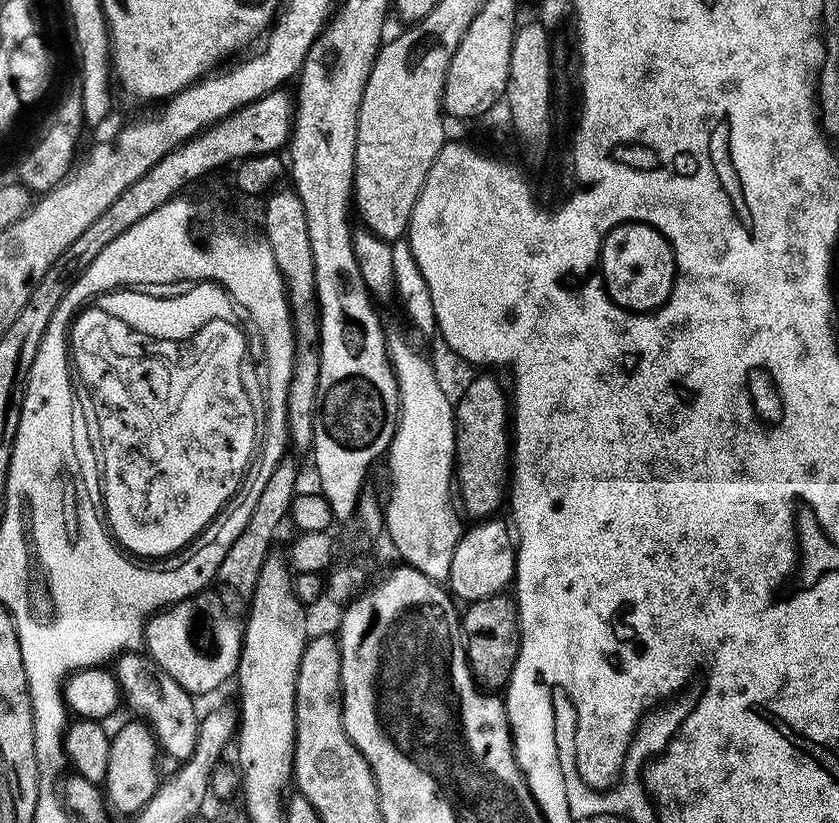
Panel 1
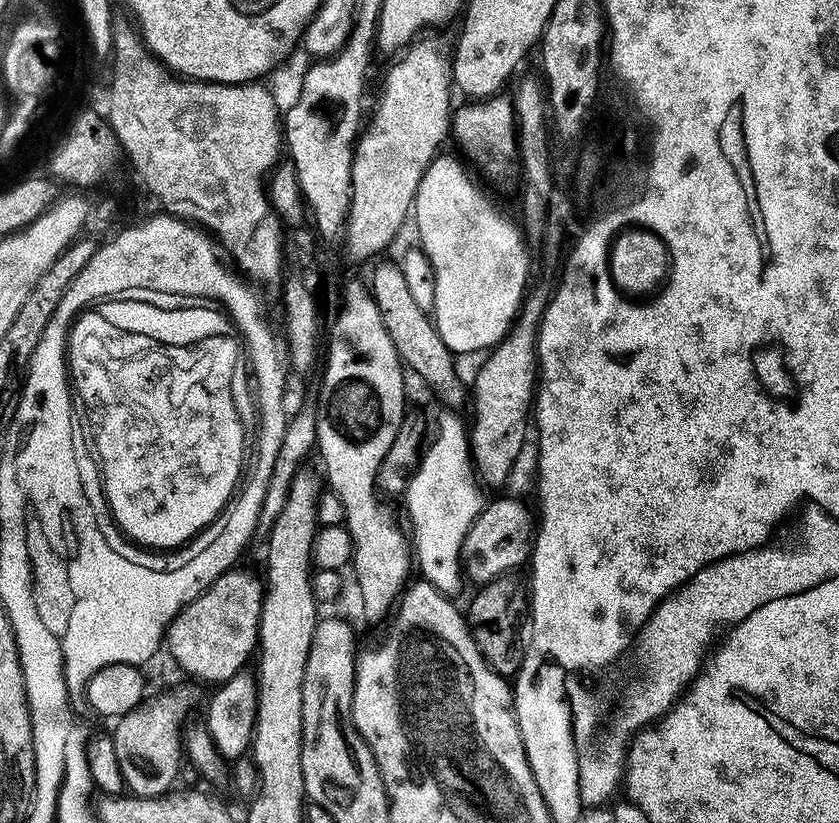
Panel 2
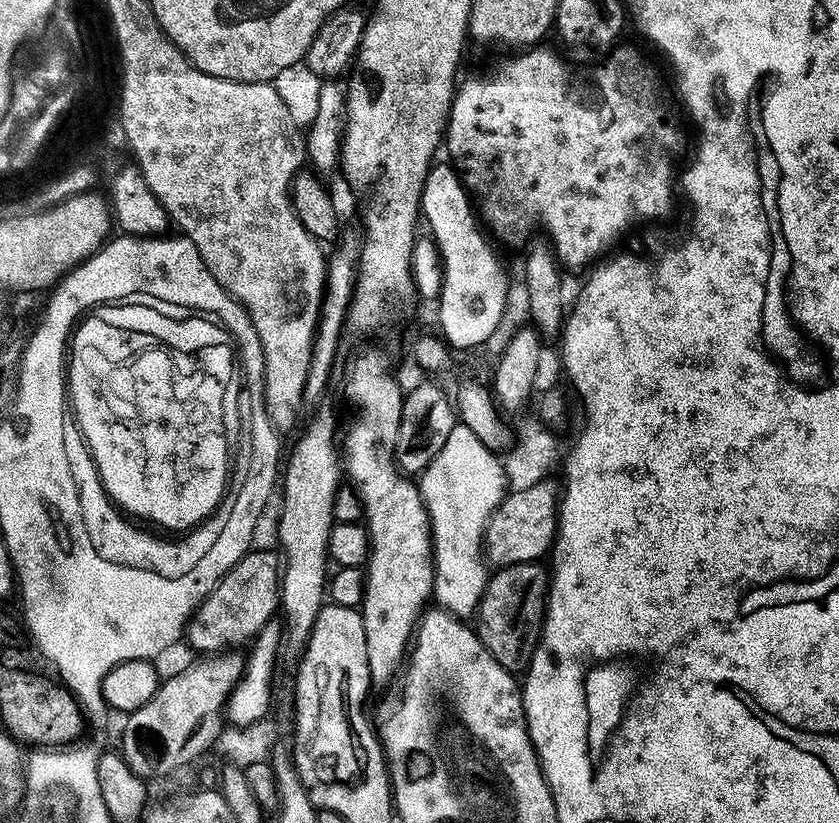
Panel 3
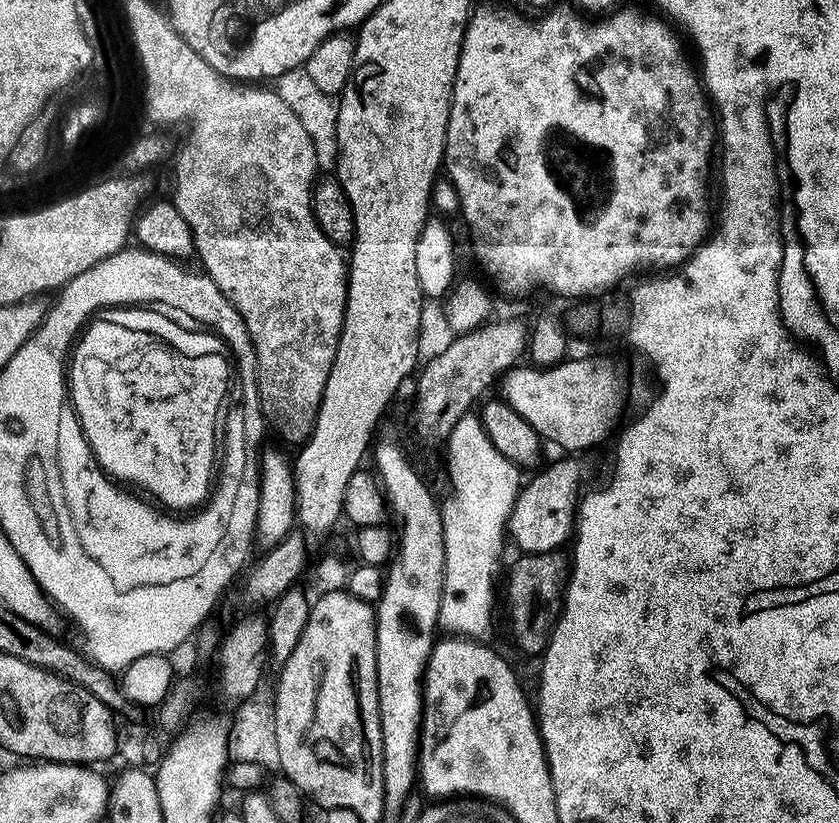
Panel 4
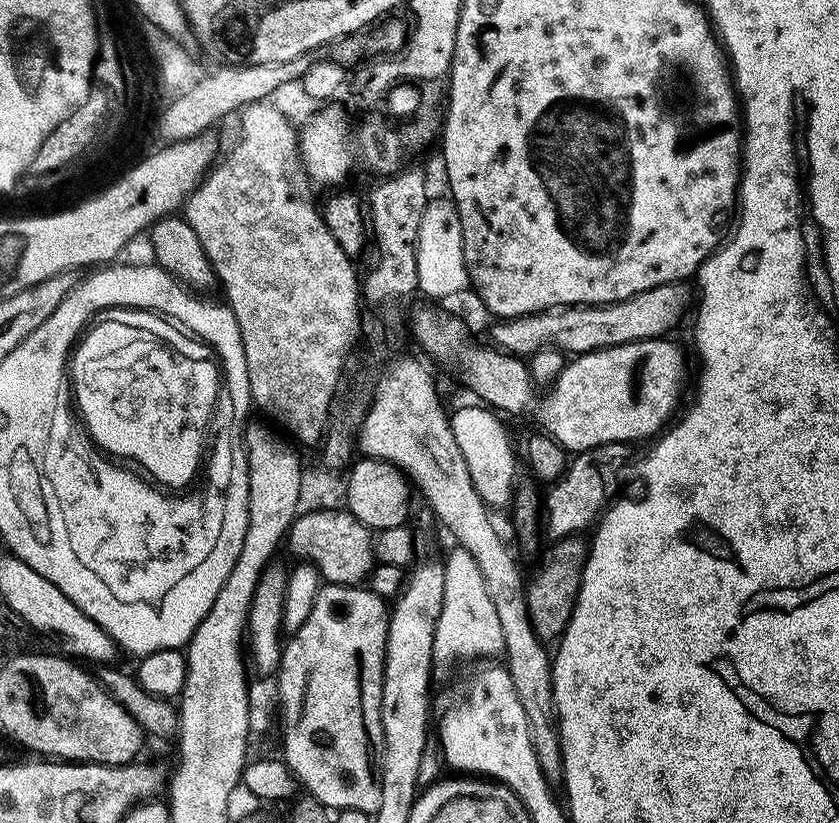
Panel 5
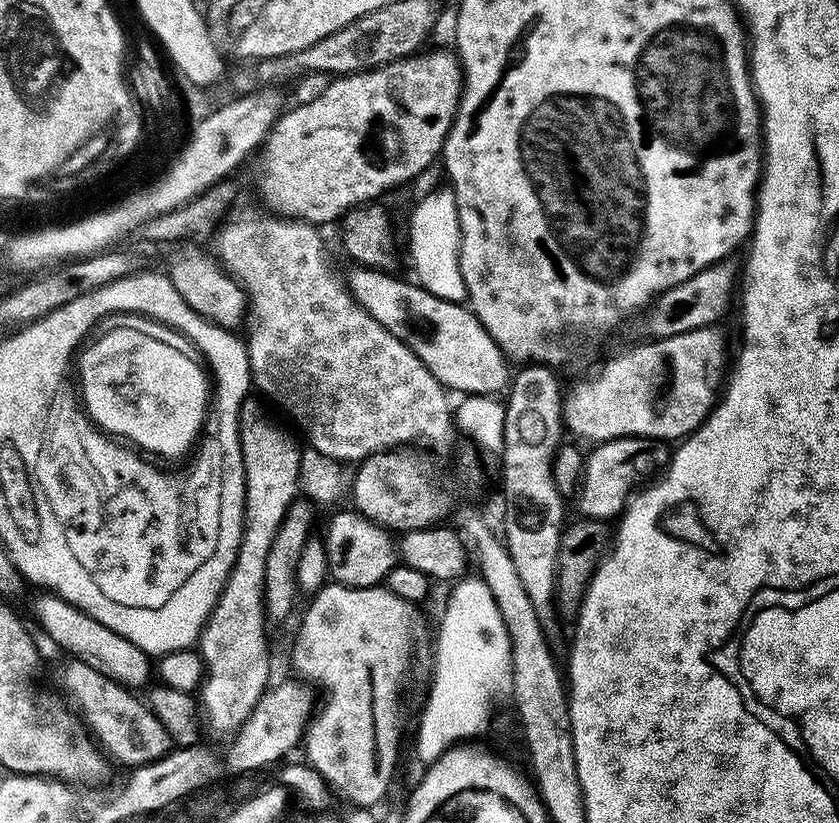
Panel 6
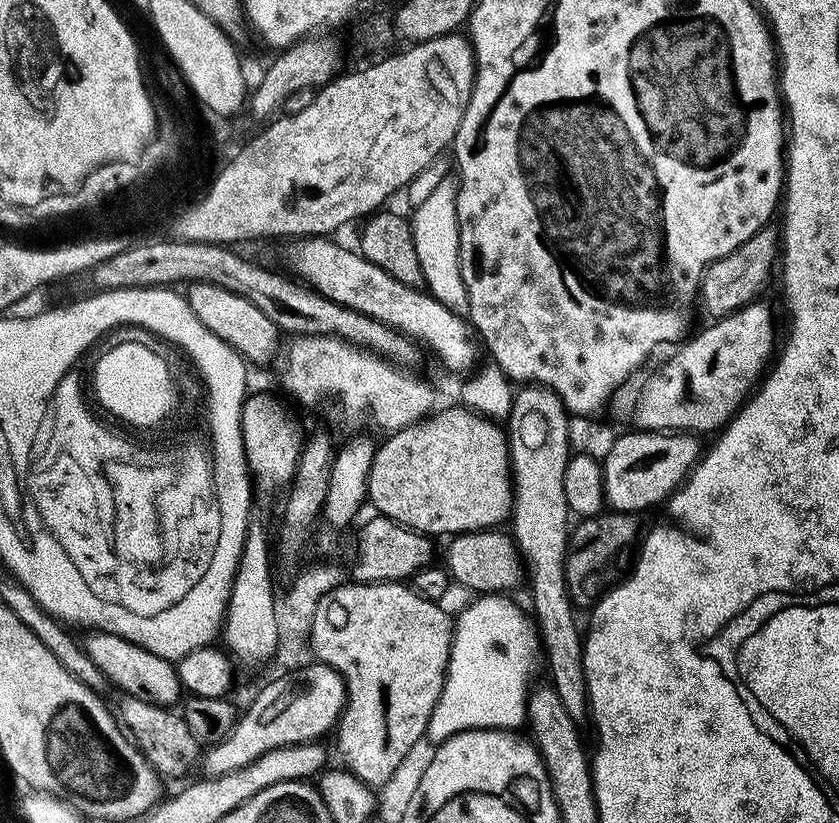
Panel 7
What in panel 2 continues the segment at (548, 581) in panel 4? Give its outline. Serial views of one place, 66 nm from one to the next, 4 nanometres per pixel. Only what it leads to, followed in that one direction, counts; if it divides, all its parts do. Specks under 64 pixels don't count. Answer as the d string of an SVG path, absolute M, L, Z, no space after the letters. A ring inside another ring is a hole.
M509 574L483 585L466 607L468 629L486 662L500 676L512 678L519 673L522 663L522 644L516 639L520 627L525 627L530 612L530 592L520 574Z

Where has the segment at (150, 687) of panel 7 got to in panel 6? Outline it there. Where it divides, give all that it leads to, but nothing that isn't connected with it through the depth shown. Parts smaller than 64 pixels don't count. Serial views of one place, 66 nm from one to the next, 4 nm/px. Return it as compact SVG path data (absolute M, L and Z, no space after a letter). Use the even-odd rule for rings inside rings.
M40 594L36 600L36 620L40 623L45 634L61 648L71 659L86 662L98 674L106 674L106 678L117 680L126 688L140 690L148 680L148 675L153 675L154 664L148 653L134 646L122 634L114 634L110 626L102 626L90 614L78 610L70 602L55 594Z

